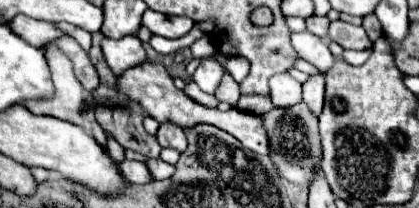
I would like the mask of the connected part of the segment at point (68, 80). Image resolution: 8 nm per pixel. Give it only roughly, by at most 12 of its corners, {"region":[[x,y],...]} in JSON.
{"region":[[54,45],[44,49],[54,95],[24,103],[34,115],[82,125],[86,91]]}

